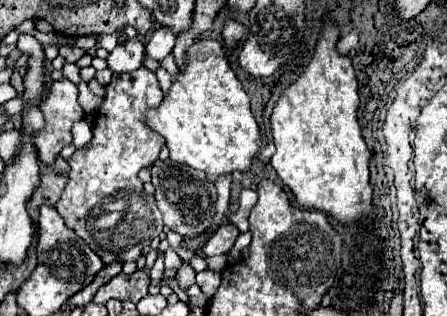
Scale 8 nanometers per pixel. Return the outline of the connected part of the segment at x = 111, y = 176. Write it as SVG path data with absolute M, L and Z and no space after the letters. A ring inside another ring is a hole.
M146 67L114 75L106 87L104 105L100 109L102 115L96 117L92 129L92 143L86 149L76 151L68 161L70 181L56 203L56 209L64 223L80 235L104 263L116 259L122 263L130 259L136 261L142 255L142 249L162 233L162 213L154 197L144 193L142 181L138 179L138 171L150 167L166 143L158 131L146 125L146 111L158 107L162 97L156 73ZM110 217L114 217L114 221L108 221L112 227L102 229L102 221Z

